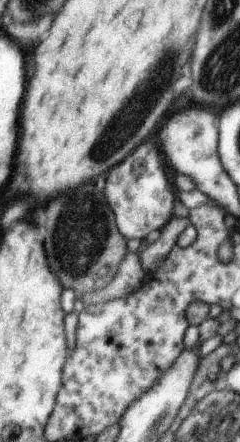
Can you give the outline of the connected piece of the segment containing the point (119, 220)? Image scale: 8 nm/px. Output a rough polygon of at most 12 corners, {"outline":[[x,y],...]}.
{"outline":[[157,138],[108,170],[103,198],[125,240],[173,216]]}

